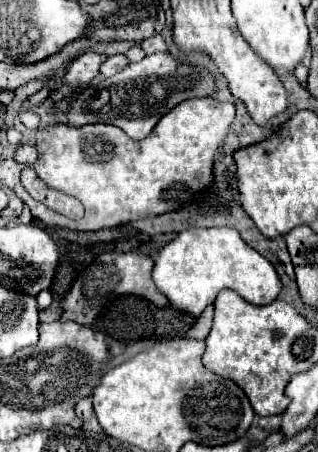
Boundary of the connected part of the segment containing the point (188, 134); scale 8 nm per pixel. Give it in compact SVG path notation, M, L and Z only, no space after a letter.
M191 98L165 114L145 140L133 140L111 124L87 124L81 128L53 124L39 128L35 144L37 174L47 186L81 200L85 216L83 220L71 220L53 210L31 210L31 214L47 226L101 230L177 210L213 180L213 156L233 118L233 102Z

